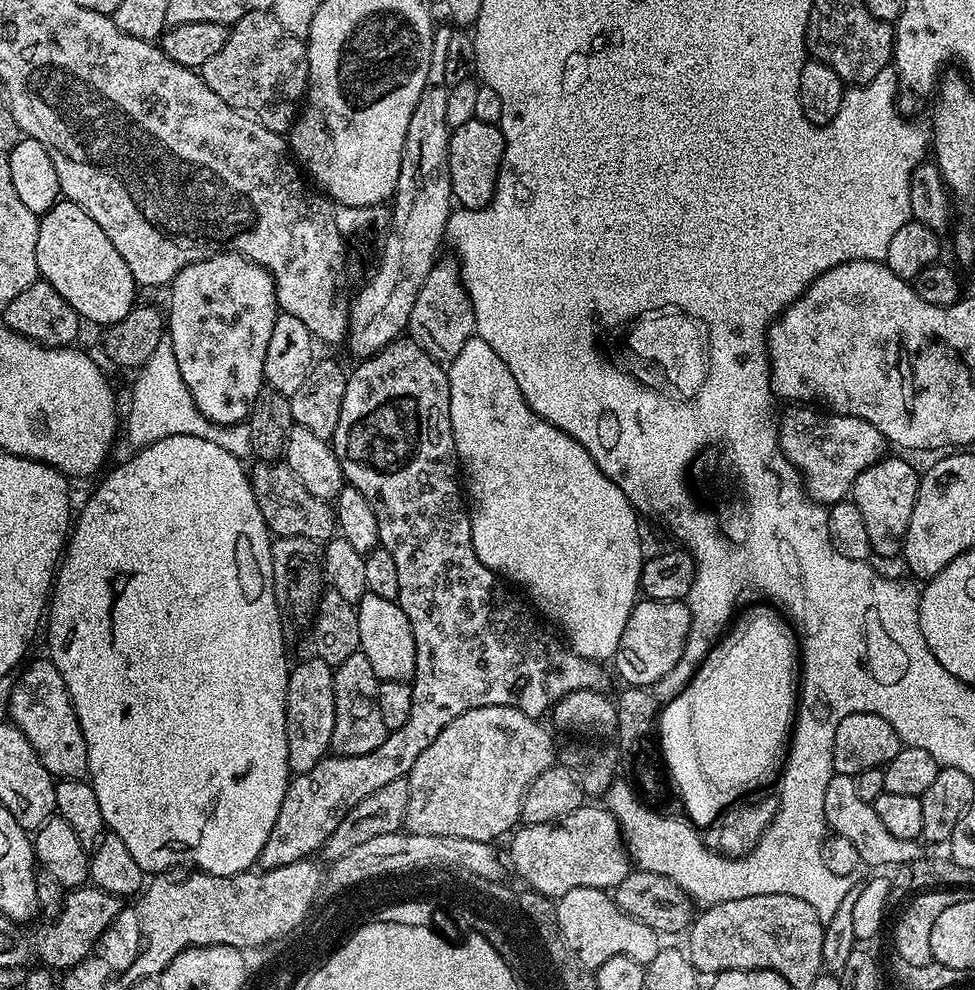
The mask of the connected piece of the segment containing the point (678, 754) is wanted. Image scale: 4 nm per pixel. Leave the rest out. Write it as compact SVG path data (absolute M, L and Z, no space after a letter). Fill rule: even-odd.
M756 602L744 611L741 611L739 615L735 617L731 627L729 627L727 631L721 635L720 639L712 645L704 661L697 666L696 673L688 679L686 687L661 707L658 717L660 748L664 751L664 760L662 759L663 767L669 775L675 791L678 793L678 800L680 796L681 802L684 803L681 804L682 811L686 814L690 814L691 817L695 817L703 827L707 827L718 819L725 805L729 805L736 800L744 800L745 797L747 797L747 792L756 792L759 788L766 787L771 780L773 783L773 781L779 777L780 773L784 771L784 762L788 759L792 729L796 723L796 713L798 711L798 673L802 668L802 657L800 655L798 637L791 623L789 623L771 603Z

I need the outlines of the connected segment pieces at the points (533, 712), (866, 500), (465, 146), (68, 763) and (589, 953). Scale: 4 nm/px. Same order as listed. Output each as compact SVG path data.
M401 338L395 340L393 344L386 345L381 352L376 352L368 359L359 361L355 366L356 369L351 369L348 372L346 398L342 398L342 414L338 414L338 430L334 430L330 443L344 471L345 481L351 487L362 490L362 494L366 494L366 502L370 502L370 506L374 506L374 518L378 518L380 547L390 550L390 554L394 554L394 563L398 565L398 590L400 591L398 603L406 614L406 618L410 618L410 630L414 630L414 646L416 647L416 669L410 681L414 706L410 706L410 718L406 718L406 723L398 730L389 732L387 738L382 742L382 746L378 746L378 750L357 756L329 754L324 757L322 762L318 762L318 766L314 766L314 770L306 770L289 779L286 798L282 798L282 810L278 814L278 822L274 822L274 830L270 830L270 838L266 838L266 846L262 846L262 854L258 861L261 869L290 866L290 862L298 862L319 853L323 849L324 843L330 838L330 834L334 834L334 830L338 830L338 822L342 822L342 818L346 818L346 814L350 814L350 810L354 810L354 806L358 806L358 802L362 802L362 798L370 798L370 794L374 794L374 790L382 790L382 786L388 785L389 782L405 779L408 771L414 766L414 762L418 762L422 750L426 750L426 746L430 746L430 742L434 742L434 738L438 738L438 734L442 734L442 730L446 730L446 726L450 726L450 722L454 722L454 718L458 718L458 714L466 714L466 710L474 710L482 706L510 706L522 710L527 716L544 718L551 713L563 696L584 689L599 689L600 683L604 680L604 672L600 669L603 667L597 661L582 658L577 652L572 651L563 639L557 638L555 640L539 624L541 621L531 611L528 613L524 609L525 601L519 595L516 597L511 592L513 589L495 572L491 572L478 558L472 541L472 518L466 507L461 485L457 480L458 461L454 446L454 434L450 426L450 382L445 365L436 361L430 354L426 354L422 350L422 346L418 346L412 339Z
M891 456L878 460L866 470L862 470L852 483L850 493L852 503L858 506L866 522L866 534L870 534L870 546L877 557L892 556L895 552L897 555L901 551L910 522L910 510L914 510L914 498L920 485L918 472L915 472L906 461Z
M473 119L451 129L448 137L448 165L455 203L462 208L485 208L496 192L500 163L504 160L504 136L499 127Z
M43 659L34 661L24 673L21 671L15 677L8 699L7 719L26 734L42 766L46 766L53 778L83 780L88 774L86 738L82 738L82 726L62 682L62 674L58 674L51 659Z
M603 888L570 890L555 901L555 908L560 935L572 956L579 959L585 968L594 970L602 966L602 962L619 956L634 958L647 966L662 949L661 933L626 915Z

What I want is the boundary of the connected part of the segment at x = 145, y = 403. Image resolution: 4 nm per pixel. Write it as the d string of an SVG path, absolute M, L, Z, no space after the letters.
M163 338L158 342L157 349L136 374L136 385L132 388L132 405L128 408L128 440L133 444L133 449L139 450L154 442L162 442L162 438L190 434L194 438L206 438L214 442L214 446L222 446L222 450L235 456L252 456L247 423L215 424L200 413L186 382L182 382L178 358L174 358L174 350L167 339Z

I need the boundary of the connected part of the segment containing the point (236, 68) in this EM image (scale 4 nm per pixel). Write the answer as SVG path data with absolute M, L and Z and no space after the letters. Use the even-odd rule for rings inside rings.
M272 10L251 12L231 25L225 45L204 64L202 75L206 86L210 86L210 90L214 90L218 98L222 98L222 102L240 112L247 112L271 132L288 134L298 119L302 101L308 91L308 46L301 37L290 34L278 22Z

